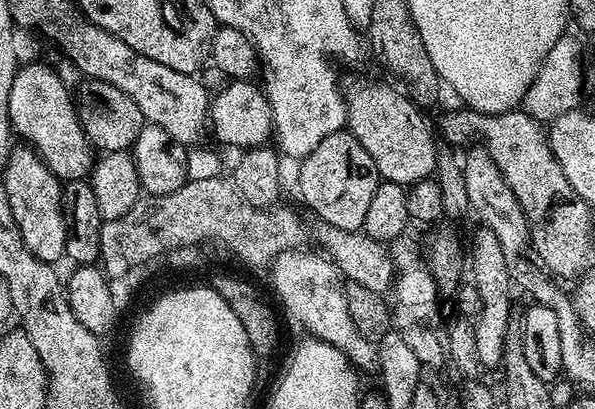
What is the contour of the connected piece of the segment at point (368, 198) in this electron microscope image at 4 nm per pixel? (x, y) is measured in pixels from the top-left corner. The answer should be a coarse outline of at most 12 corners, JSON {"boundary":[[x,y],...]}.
{"boundary":[[349,132],[301,159],[298,190],[326,226],[361,231],[380,181]]}

